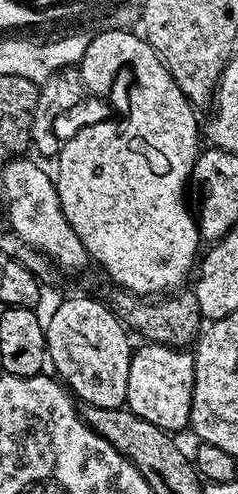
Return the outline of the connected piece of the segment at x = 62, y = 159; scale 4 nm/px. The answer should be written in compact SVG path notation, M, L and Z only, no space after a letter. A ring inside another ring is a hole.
M103 29L92 40L92 44L89 45L88 50L85 52L80 66L82 69L82 81L88 84L89 89L93 93L95 90L102 98L126 98L127 110L138 112L138 130L134 127L133 116L128 114L120 119L119 122L94 122L91 126L86 126L83 130L76 131L67 142L65 139L61 143L56 159L56 165L58 165L56 185L58 187L58 195L60 196L60 204L64 208L64 216L68 216L68 224L72 224L72 232L76 232L76 236L80 236L80 244L84 244L84 248L90 253L91 259L95 263L99 262L106 269L107 276L118 285L118 288L135 296L162 296L167 292L177 291L181 287L178 285L185 280L186 273L189 270L191 273L192 267L195 265L196 259L200 254L200 249L198 250L198 246L200 247L198 224L191 207L190 210L186 207L190 172L194 169L194 161L198 159L200 153L200 145L198 146L198 138L200 142L200 122L198 126L198 118L194 115L197 114L195 107L191 106L189 100L184 96L184 92L180 92L176 80L172 80L168 68L162 62L162 57L149 46L141 33L131 32L129 29ZM93 66L98 66L98 71L95 74L90 71Z

